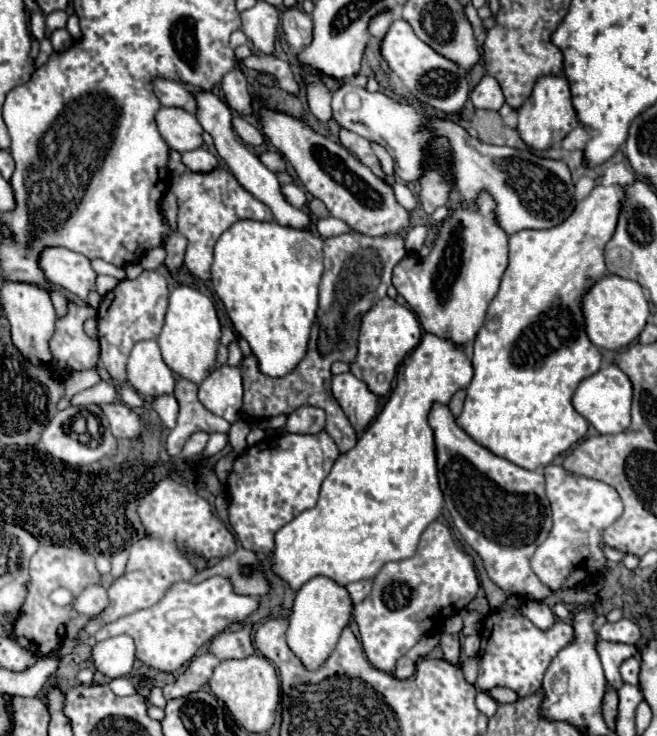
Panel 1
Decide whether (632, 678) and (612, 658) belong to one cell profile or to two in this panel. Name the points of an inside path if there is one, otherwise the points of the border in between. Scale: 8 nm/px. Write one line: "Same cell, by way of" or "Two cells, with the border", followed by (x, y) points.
Two cells, with the border (625, 684), (625, 681), (622, 679), (622, 676), (619, 672), (622, 663), (626, 661), (626, 659), (631, 659), (632, 657), (639, 657)

